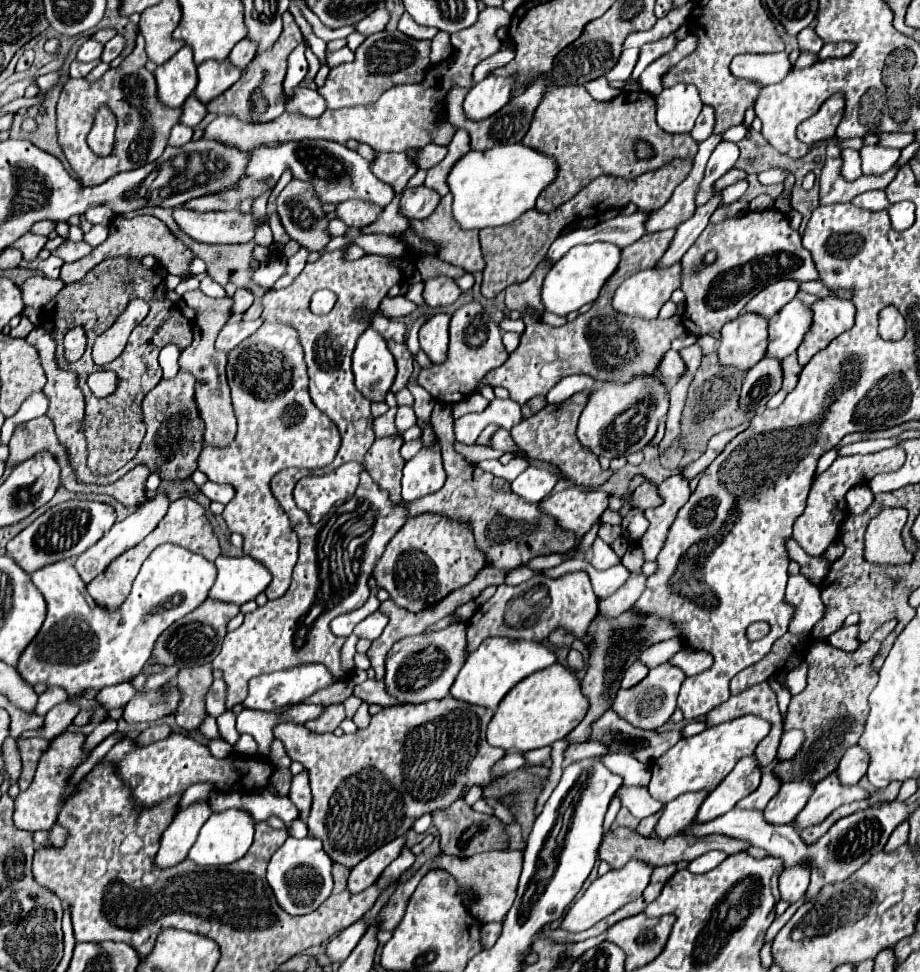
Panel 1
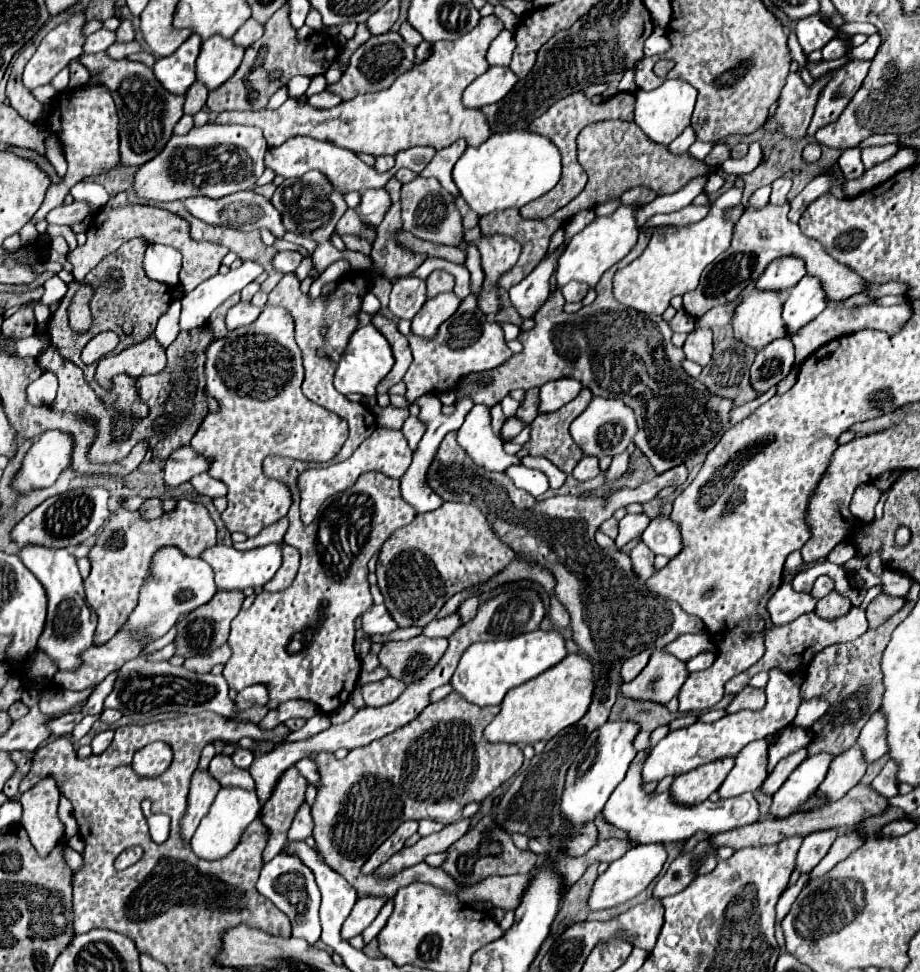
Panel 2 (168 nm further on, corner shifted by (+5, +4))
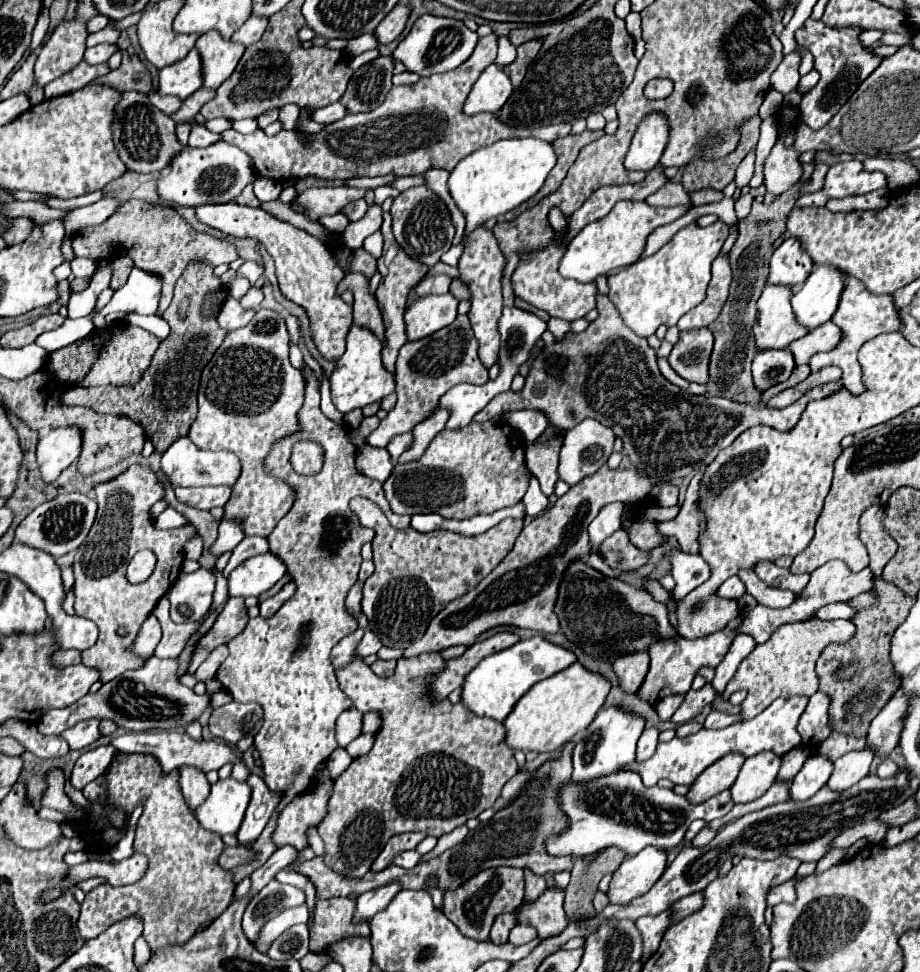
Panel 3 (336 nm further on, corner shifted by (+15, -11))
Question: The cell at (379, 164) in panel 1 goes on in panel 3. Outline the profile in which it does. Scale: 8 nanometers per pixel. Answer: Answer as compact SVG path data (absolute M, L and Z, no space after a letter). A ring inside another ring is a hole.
M385 213L383 215L383 225L381 225L381 233L383 233L383 255L377 259L377 271L381 275L381 283L377 287L377 301L383 313L383 321L385 321L385 339L387 345L383 349L383 365L385 369L389 369L391 373L395 371L395 357L401 345L405 345L407 337L405 337L405 323L403 323L403 311L405 311L405 301L407 301L407 293L425 277L425 273L429 271L429 267L425 267L423 263L417 263L415 259L409 259L409 255L405 255L405 251L401 251L401 247L397 247L397 241L391 233L391 215Z

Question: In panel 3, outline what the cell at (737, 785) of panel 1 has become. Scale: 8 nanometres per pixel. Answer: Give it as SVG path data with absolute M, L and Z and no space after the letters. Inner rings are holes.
M761 753L745 759L737 781L729 787L733 803L749 803L759 799L775 783L779 765L781 757L773 753Z

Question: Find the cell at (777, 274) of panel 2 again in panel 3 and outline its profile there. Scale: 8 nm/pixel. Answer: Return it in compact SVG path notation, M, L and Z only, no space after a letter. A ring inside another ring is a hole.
M787 237L781 247L775 249L771 257L771 269L767 277L767 285L781 287L797 287L803 283L813 269L811 257L801 249L801 243L793 237Z

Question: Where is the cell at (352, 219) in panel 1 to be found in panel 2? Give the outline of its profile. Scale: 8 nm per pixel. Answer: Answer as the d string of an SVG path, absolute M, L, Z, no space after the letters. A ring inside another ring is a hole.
M369 188L361 196L359 214L365 216L373 226L377 226L389 208L391 208L391 196L383 188L377 188L377 190Z

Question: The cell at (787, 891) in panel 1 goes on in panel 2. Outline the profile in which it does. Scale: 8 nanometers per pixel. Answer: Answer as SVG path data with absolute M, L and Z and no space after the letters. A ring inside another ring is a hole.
M831 828L831 830L811 832L803 838L803 846L797 854L797 868L801 870L801 874L813 870L813 866L817 866L825 858L837 836L839 828Z

